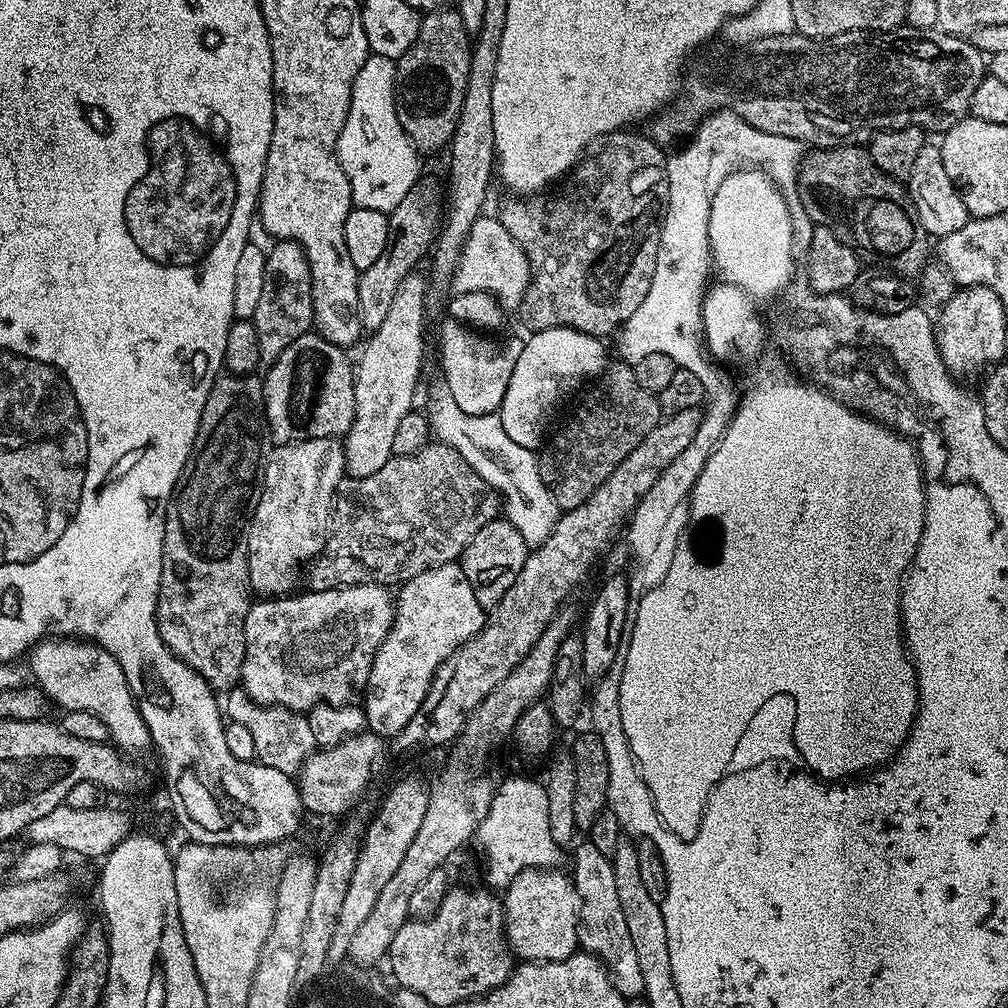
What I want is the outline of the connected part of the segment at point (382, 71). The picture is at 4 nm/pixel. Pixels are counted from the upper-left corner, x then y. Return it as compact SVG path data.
M369 55L354 78L350 110L336 143L336 156L350 182L352 203L357 208L377 208L389 213L421 179L421 153L406 130L402 130L402 122L398 122L395 76L395 60Z

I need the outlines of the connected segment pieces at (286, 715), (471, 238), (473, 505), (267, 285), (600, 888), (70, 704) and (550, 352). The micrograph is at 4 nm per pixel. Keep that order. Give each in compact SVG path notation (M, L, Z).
M242 688L231 689L227 696L224 701L225 713L230 714L228 718L231 723L246 726L253 735L256 760L259 763L292 776L317 749L314 732L308 720L301 715L276 705L255 704Z
M481 214L470 227L465 245L462 246L461 258L451 282L451 291L457 296L491 292L501 308L516 310L523 302L531 280L532 267L528 265L522 246L518 246L518 242L510 238L510 230L506 230L506 226L502 226L502 222L495 215Z
M430 442L418 454L393 456L370 478L341 480L332 506L332 519L324 550L306 568L307 587L314 592L352 588L356 584L399 586L428 568L459 561L464 547L491 520L497 519L502 501L486 481L478 478L449 444Z
M276 240L272 251L266 255L266 275L258 310L254 310L251 322L258 330L258 354L261 365L271 366L280 357L282 350L298 338L313 331L314 306L312 305L312 279L310 266L302 246L292 240Z
M591 842L583 843L575 845L576 861L570 869L572 882L576 885L576 893L580 899L580 921L576 927L580 939L579 947L600 959L618 994L626 998L643 997L642 969L638 963L638 954L634 951L634 941L630 939L630 929L626 926L626 917L622 915L622 905L618 902L612 861L609 857L598 854Z
M49 638L32 645L27 660L28 668L36 679L33 680L35 687L55 707L57 704L64 712L86 710L90 714L98 714L108 727L108 740L125 757L137 758L144 751L149 751L152 736L148 732L148 724L132 697L122 666L105 648L83 638Z
M573 328L533 332L524 340L522 354L518 354L514 374L510 374L510 386L506 386L506 398L502 398L498 413L502 430L506 430L511 442L533 450L545 443L548 423L556 407L575 388L583 389L608 367L610 357L604 344L601 337L582 334Z

